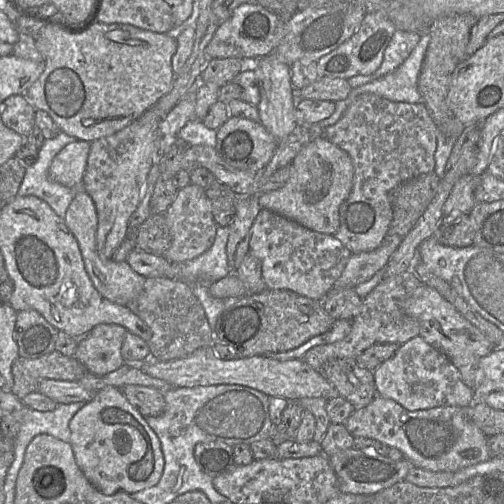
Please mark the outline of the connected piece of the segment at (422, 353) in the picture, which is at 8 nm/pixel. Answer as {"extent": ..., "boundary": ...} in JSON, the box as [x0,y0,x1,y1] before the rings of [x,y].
{"extent":[374,335,475,411],"boundary":[[[420,335],[399,346],[396,353],[374,370],[378,395],[392,399],[409,411],[442,406],[469,407],[475,402],[473,389],[462,380],[448,357]]]}

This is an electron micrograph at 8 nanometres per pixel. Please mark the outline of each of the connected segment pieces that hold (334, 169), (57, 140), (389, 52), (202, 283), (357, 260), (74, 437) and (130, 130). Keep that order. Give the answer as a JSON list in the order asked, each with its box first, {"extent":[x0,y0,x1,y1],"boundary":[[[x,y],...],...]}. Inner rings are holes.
[{"extent":[260,133,354,235],"boundary":[[[321,133],[307,141],[290,163],[290,175],[279,189],[260,194],[261,209],[270,210],[319,233],[334,235],[340,224],[339,208],[353,185],[354,168],[346,151]]]},{"extent":[17,131,78,219],"boundary":[[[61,131],[54,138],[45,139],[38,149],[36,162],[26,168],[17,195],[32,195],[44,200],[59,217],[64,219],[75,191],[53,181],[49,176],[49,168],[53,158],[67,144],[75,141],[78,139]]]},{"extent":[347,29,420,88],"boundary":[[[397,29],[385,48],[380,66],[371,74],[347,79],[349,85],[356,88],[392,72],[408,58],[419,39],[420,35],[417,33]]]},{"extent":[180,227,232,329],"boundary":[[[218,227],[208,250],[180,264],[180,279],[192,284],[192,292],[201,303],[211,329],[225,307],[225,300],[213,297],[209,286],[232,273],[226,253],[228,237],[229,228]]]},{"extent":[334,234,403,288],"boundary":[[[387,234],[385,240],[376,249],[351,254],[334,288],[356,288],[371,279],[379,270],[385,268],[402,239],[403,237],[399,235]]]},{"extent":[70,386,165,495],"boundary":[[[106,386],[96,392],[94,398],[86,403],[70,421],[71,440],[70,444],[73,448],[76,463],[87,477],[87,479],[103,494],[112,495],[119,491],[124,491],[128,494],[133,494],[141,490],[155,486],[163,474],[165,460],[162,452],[161,442],[155,431],[148,425],[144,416],[127,400],[120,388]]]},{"extent":[82,109,162,258],"boundary":[[[148,109],[122,130],[90,144],[82,180],[84,190],[92,198],[97,211],[97,249],[106,258],[112,258],[128,237],[130,217],[142,199],[147,176],[157,161],[158,128],[162,119],[153,109]]]}]

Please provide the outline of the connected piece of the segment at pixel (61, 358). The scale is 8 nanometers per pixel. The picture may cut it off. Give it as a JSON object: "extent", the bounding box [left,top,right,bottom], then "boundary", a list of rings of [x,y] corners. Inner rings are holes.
{"extent":[12,350,86,400],"boundary":[[[56,350],[35,359],[19,356],[12,366],[12,393],[22,400],[27,394],[37,391],[43,379],[79,381],[86,372],[74,356]]]}

